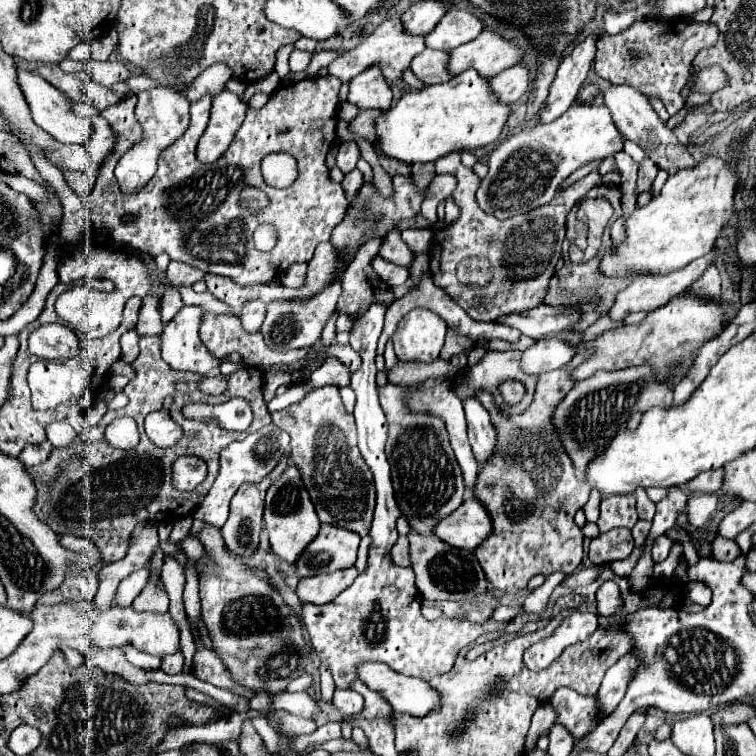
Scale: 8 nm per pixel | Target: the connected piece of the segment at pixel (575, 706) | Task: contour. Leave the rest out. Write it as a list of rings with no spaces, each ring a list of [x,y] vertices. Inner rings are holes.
[[[560,687],[552,695],[550,703],[558,711],[556,721],[568,727],[574,737],[590,733],[604,719],[596,695],[580,695],[576,691],[570,691],[568,687]]]

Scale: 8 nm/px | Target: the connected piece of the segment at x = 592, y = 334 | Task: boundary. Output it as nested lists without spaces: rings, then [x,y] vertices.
[[[603,313],[599,319],[584,332],[583,341],[592,341],[604,331],[619,327],[620,325],[623,326],[624,323],[622,321],[614,321],[607,313]]]

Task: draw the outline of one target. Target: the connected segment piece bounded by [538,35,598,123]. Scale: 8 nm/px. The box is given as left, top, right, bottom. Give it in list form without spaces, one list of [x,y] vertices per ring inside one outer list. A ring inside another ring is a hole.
[[[588,35],[584,41],[580,41],[572,49],[568,57],[562,59],[556,71],[556,79],[550,85],[548,99],[540,109],[540,115],[538,115],[540,123],[550,123],[570,109],[590,71],[590,65],[594,63],[596,41],[598,41],[596,35]]]

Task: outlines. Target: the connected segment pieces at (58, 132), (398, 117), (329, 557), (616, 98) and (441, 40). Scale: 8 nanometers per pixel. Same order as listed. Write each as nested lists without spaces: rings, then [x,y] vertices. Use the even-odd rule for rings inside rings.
[[[16,67],[16,73],[18,73],[18,85],[24,93],[24,99],[32,111],[32,119],[38,127],[42,127],[46,133],[50,133],[56,141],[60,143],[84,143],[92,131],[90,127],[90,121],[84,117],[84,119],[78,119],[72,111],[70,111],[70,105],[68,105],[68,99],[66,95],[62,95],[54,85],[50,85],[44,77],[40,77],[38,73],[32,73],[30,69],[22,69],[22,67]]]
[[[466,69],[448,83],[430,85],[422,91],[406,93],[394,109],[376,121],[376,135],[382,153],[404,163],[428,163],[450,151],[470,151],[498,141],[508,117],[510,103],[498,99],[490,81],[476,69]]]
[[[324,523],[320,525],[316,539],[300,553],[298,561],[294,563],[296,573],[300,577],[314,577],[348,569],[356,563],[358,543],[360,539],[352,531]]]
[[[610,85],[602,93],[602,99],[604,99],[604,105],[610,109],[612,119],[616,123],[618,131],[622,133],[622,137],[638,143],[660,169],[664,169],[664,171],[678,171],[682,167],[692,167],[694,159],[690,157],[690,153],[686,151],[686,147],[660,121],[660,117],[652,111],[648,99],[642,93],[638,93],[638,89],[626,87],[626,85]]]
[[[452,7],[442,21],[426,35],[426,47],[450,51],[462,43],[476,39],[484,31],[484,21],[466,9]]]

